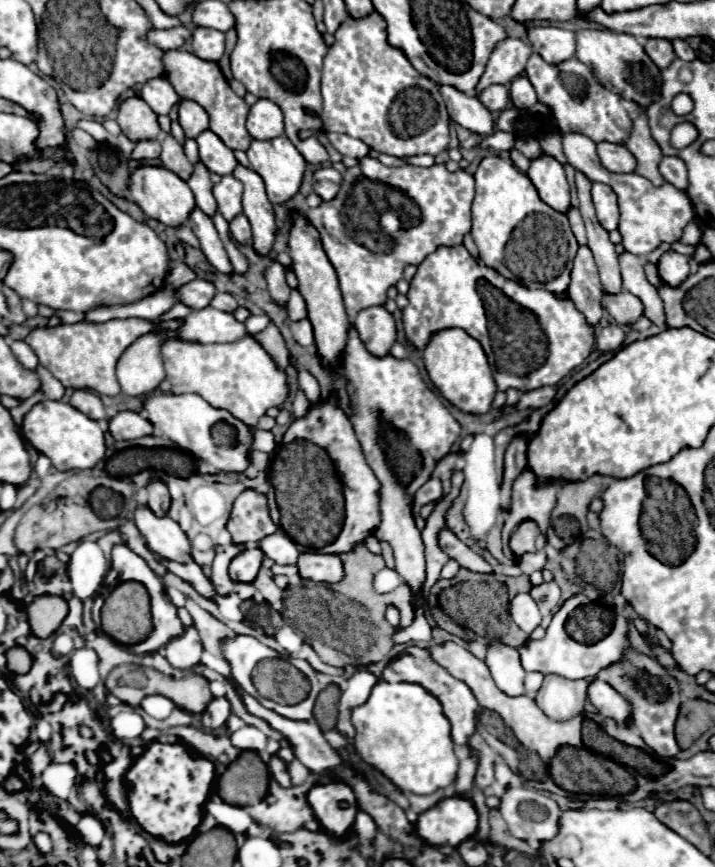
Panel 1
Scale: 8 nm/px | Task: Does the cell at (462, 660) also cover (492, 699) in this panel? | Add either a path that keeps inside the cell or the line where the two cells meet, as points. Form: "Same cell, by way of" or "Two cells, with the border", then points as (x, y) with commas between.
Same cell, by way of (477, 680)

